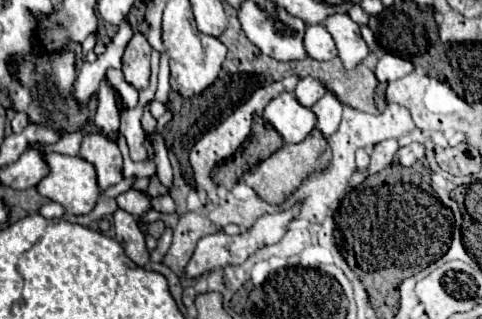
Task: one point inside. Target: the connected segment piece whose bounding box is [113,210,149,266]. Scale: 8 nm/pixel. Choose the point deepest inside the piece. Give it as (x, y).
(127, 233)

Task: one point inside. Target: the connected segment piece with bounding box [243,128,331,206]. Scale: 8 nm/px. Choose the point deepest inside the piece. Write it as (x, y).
(274, 179)

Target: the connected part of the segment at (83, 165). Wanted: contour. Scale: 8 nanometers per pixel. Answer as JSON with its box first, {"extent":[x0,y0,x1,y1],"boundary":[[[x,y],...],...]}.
{"extent":[37,152,99,214],"boundary":[[[43,152],[43,156],[47,158],[47,166],[51,166],[51,170],[49,170],[47,178],[43,178],[43,182],[39,182],[37,192],[41,196],[61,204],[69,214],[87,214],[87,212],[91,212],[97,198],[99,198],[95,168],[79,156],[65,156],[65,154],[59,154],[59,152]]]}

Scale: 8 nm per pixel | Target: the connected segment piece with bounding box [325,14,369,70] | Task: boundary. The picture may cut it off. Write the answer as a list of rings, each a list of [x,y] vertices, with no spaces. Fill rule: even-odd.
[[[331,14],[325,20],[327,32],[333,36],[339,58],[343,60],[343,66],[347,70],[355,68],[365,56],[367,56],[367,44],[359,36],[359,26],[347,16],[347,14]]]

